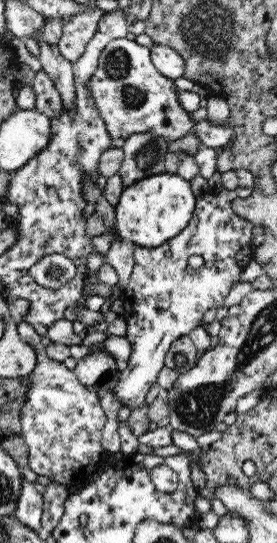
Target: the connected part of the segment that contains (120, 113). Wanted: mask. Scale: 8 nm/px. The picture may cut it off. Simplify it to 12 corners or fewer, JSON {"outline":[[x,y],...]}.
{"outline":[[126,37],[102,50],[90,91],[109,135],[195,132],[227,148],[234,129],[196,124],[149,47]]}

